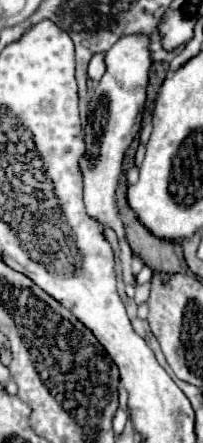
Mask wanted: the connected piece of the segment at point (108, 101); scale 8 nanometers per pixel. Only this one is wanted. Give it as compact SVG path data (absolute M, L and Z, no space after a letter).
M147 34L123 36L105 54L107 72L91 94L89 116L87 116L89 126L85 130L87 154L81 160L87 214L91 214L91 218L99 220L105 226L111 226L117 232L117 236L123 240L127 240L127 234L117 212L115 188L117 188L117 178L121 174L123 154L129 148L135 134L139 132L139 120L147 100L147 84L149 84L149 68L151 68L149 44L151 38Z

